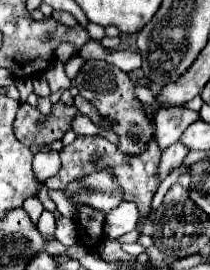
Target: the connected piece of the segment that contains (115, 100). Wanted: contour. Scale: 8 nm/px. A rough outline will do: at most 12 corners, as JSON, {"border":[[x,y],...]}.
{"border":[[87,61],[79,95],[113,125],[121,153],[139,155],[153,121],[127,73]]}

